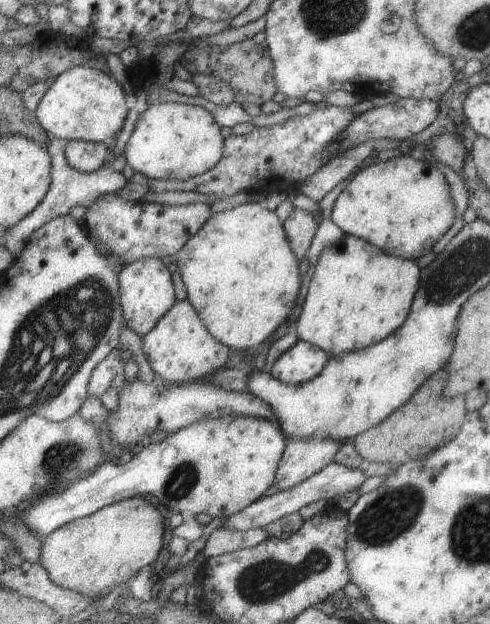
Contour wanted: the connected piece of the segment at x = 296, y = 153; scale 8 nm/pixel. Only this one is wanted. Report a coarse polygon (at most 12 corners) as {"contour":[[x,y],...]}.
{"contour":[[317,104],[305,116],[223,137],[220,160],[186,180],[152,194],[218,201],[241,190],[289,197],[356,118]]}

